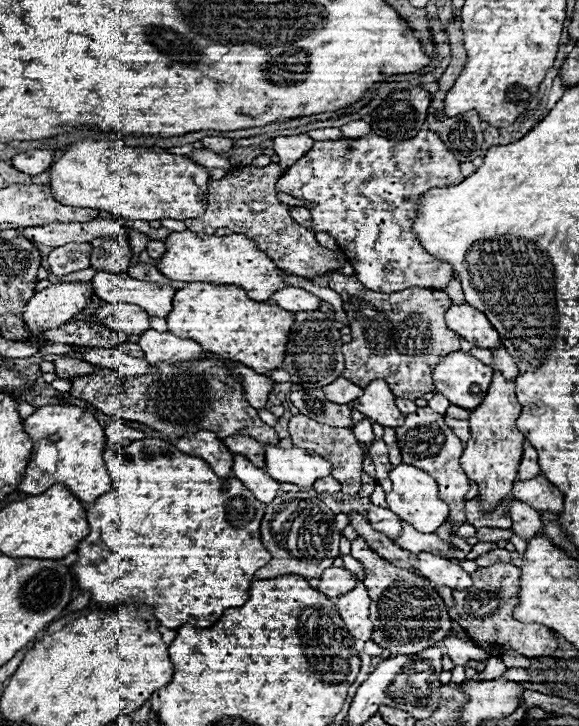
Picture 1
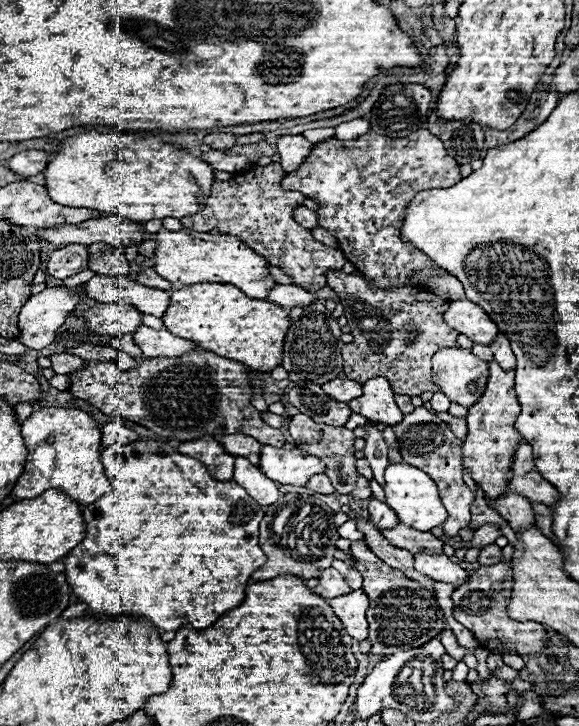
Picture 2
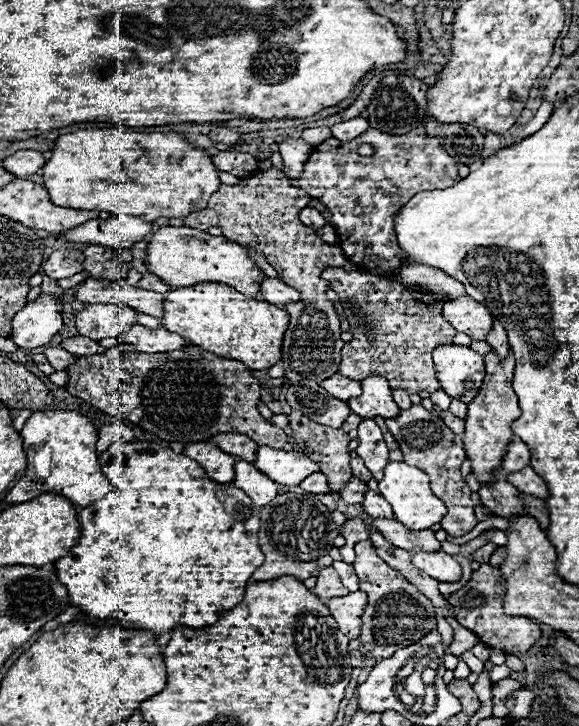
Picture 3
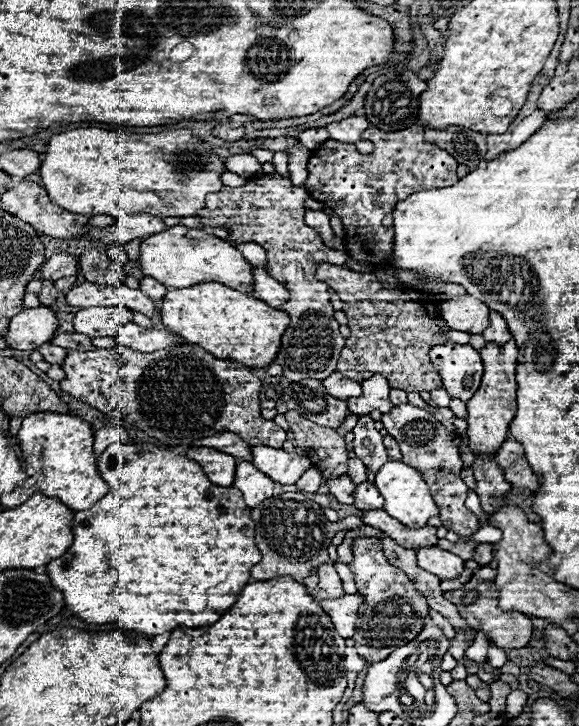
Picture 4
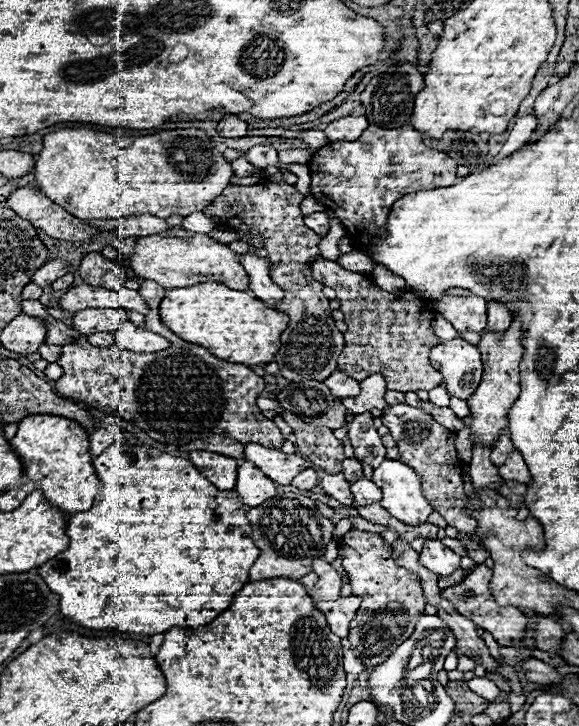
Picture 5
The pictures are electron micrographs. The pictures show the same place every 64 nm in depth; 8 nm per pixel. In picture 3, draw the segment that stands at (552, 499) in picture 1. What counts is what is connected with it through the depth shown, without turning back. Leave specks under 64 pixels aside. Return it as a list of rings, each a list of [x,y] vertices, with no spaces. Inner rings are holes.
[[[526,466],[522,472],[512,472],[508,474],[508,482],[518,488],[522,494],[530,494],[534,498],[540,498],[540,500],[546,500],[550,496],[550,490],[546,486],[546,482],[530,468]]]

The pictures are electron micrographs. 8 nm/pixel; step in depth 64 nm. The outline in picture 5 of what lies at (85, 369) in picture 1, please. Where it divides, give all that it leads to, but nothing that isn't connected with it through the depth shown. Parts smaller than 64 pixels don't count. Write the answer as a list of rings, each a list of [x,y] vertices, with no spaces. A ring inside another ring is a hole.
[[[42,344],[42,346],[38,348],[38,352],[42,354],[42,358],[44,358],[46,362],[56,362],[56,360],[60,360],[62,348],[60,348],[60,346],[52,346],[52,344]]]

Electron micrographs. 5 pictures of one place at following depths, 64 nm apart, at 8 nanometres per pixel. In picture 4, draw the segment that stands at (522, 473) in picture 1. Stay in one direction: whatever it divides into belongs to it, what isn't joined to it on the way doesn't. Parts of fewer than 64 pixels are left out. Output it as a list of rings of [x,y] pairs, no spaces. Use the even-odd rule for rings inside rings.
[[[508,438],[504,444],[502,444],[502,448],[498,450],[498,454],[496,454],[496,462],[502,466],[502,468],[510,468],[516,460],[520,460],[520,458],[524,458],[524,448],[522,448],[522,444],[520,442],[516,442],[516,440],[512,440],[512,438]]]

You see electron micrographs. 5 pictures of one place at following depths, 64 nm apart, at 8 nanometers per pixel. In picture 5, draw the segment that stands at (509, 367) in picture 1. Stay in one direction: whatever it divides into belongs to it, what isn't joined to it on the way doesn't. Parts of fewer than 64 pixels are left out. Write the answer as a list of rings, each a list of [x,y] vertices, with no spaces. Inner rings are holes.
[[[490,302],[488,304],[488,328],[484,332],[506,332],[512,322],[512,316],[508,308],[500,302]]]

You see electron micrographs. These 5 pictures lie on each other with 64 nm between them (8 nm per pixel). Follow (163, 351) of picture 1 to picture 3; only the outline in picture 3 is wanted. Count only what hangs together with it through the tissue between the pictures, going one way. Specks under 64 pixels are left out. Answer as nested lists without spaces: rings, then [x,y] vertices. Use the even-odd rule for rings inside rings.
[[[134,324],[134,328],[130,328],[130,332],[124,332],[121,337],[136,346],[138,352],[144,354],[156,354],[156,352],[170,352],[170,350],[182,350],[188,346],[188,340],[184,340],[178,334],[172,334],[164,328],[158,330],[148,330],[140,324]]]

